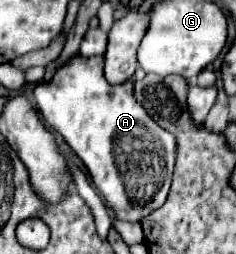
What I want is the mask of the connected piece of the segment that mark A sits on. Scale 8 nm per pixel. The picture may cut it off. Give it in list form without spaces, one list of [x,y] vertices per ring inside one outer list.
[[[73,56],[55,72],[49,82],[39,82],[33,88],[33,98],[45,122],[55,128],[71,146],[71,150],[81,158],[81,162],[91,174],[95,188],[101,192],[103,200],[113,208],[117,218],[139,222],[143,216],[147,216],[165,202],[177,158],[175,136],[159,128],[159,124],[155,124],[155,120],[137,102],[133,94],[133,80],[113,86],[103,78],[103,56]]]

